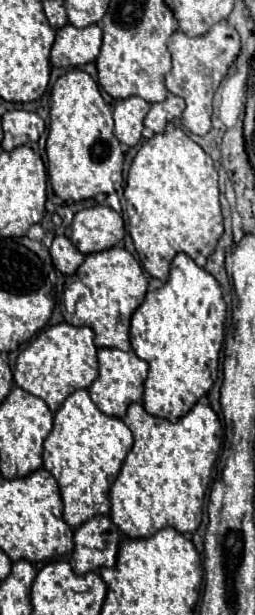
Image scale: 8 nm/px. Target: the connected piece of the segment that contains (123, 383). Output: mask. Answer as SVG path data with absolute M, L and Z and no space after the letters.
M101 347L97 351L97 359L99 359L99 377L91 383L89 387L89 395L93 399L93 403L111 417L125 417L125 411L131 403L141 401L143 397L143 383L147 377L147 363L143 359L139 359L133 351L121 351L121 349L107 349Z

